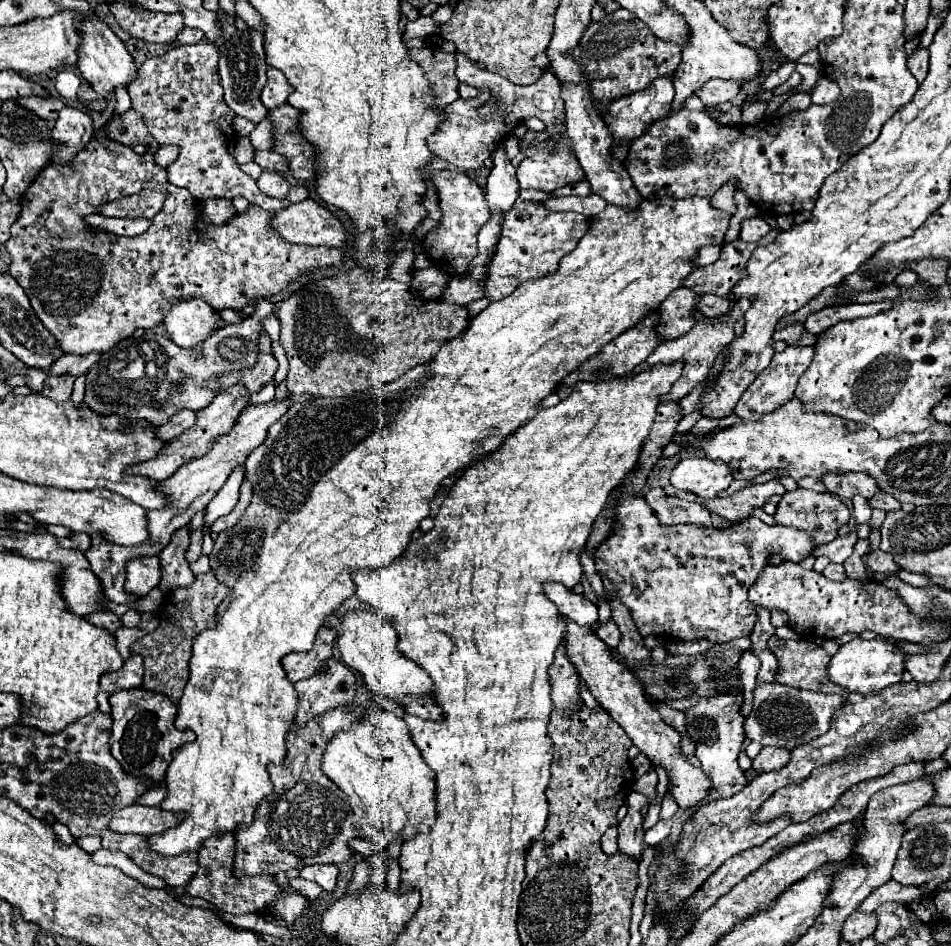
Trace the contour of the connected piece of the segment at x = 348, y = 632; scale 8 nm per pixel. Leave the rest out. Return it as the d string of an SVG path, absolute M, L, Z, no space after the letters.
M348 612L340 622L342 636L338 640L338 648L342 660L348 668L362 674L364 684L372 692L384 698L392 698L404 708L404 712L424 720L438 720L444 714L440 706L432 702L432 678L428 676L428 672L424 672L420 666L416 666L416 662L404 658L398 652L398 634L394 624L388 622L388 618L382 618L372 612Z

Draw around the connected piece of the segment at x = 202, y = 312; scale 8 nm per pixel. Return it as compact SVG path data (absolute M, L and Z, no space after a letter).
M188 298L184 302L174 302L162 324L166 326L174 344L190 348L206 340L214 330L218 330L222 326L222 318L204 300Z

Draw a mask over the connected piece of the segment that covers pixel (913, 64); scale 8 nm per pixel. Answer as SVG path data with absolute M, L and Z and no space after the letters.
M916 48L914 54L908 58L908 68L916 76L916 80L922 82L928 74L928 50L926 48Z

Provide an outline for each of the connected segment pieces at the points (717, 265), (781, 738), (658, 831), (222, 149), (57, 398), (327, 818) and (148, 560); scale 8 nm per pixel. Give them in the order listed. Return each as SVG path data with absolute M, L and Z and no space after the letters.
M734 240L730 244L724 244L720 260L716 260L712 266L696 268L694 274L684 280L684 288L692 290L696 294L712 292L716 296L728 298L732 286L740 278L746 276L746 262L748 262L750 254L754 252L754 248L758 248L758 242L746 244L740 240Z
M758 682L754 690L754 706L744 722L744 730L752 742L760 742L762 746L780 746L794 750L796 746L806 744L816 736L828 732L832 714L842 704L844 696L840 694L822 694L822 692L790 688L784 684Z
M660 820L656 826L652 826L652 828L644 834L644 842L646 842L650 848L658 846L662 840L668 838L670 828L672 828L672 820Z
M200 42L194 46L178 46L158 58L146 60L132 86L128 86L132 108L144 114L150 134L160 144L176 144L180 148L178 160L166 168L174 186L190 190L198 202L210 198L234 200L236 196L244 196L262 210L282 210L290 206L290 202L264 196L256 186L256 180L246 176L228 152L228 142L234 138L232 120L236 114L232 114L222 98L220 76L216 72L218 58L216 46Z
M50 376L44 380L44 390L42 394L46 398L50 398L52 402L66 402L72 396L72 384L74 378L72 376Z
M338 706L306 722L302 730L298 730L296 726L290 728L290 734L286 738L286 746L288 746L286 760L282 762L282 766L270 766L268 770L274 784L272 792L256 806L254 822L250 826L240 826L236 832L236 856L232 864L234 876L258 876L258 874L274 876L282 870L304 868L310 864L340 864L352 856L352 850L346 844L348 840L354 838L352 810L348 806L348 798L320 770L322 754L326 750L326 744L330 742L330 736L338 734L340 730L348 730L348 726L352 724L350 712L352 706Z
M158 556L134 558L128 562L128 576L124 590L136 596L146 596L160 582L160 560Z

